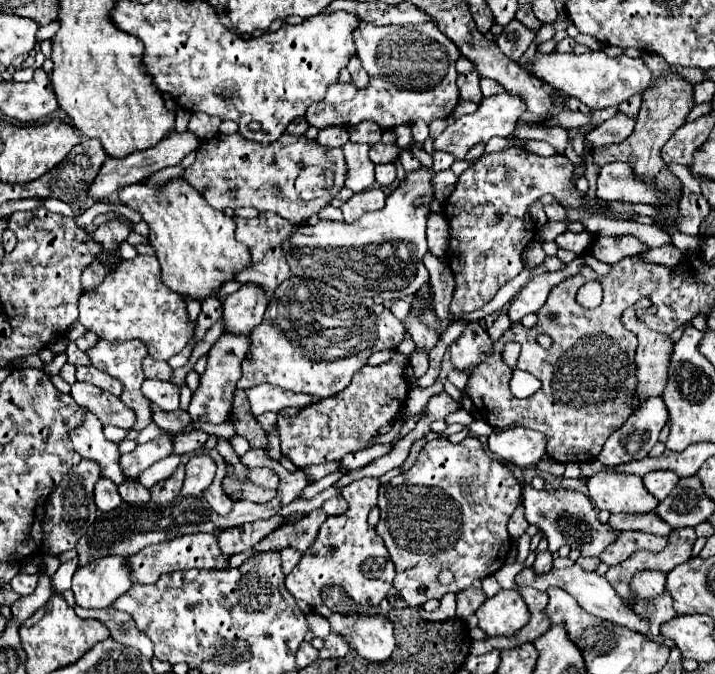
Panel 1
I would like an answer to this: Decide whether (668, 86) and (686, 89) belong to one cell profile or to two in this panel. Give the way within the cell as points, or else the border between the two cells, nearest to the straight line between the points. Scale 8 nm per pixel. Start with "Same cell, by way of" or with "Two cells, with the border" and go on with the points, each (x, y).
Same cell, by way of (677, 86)

